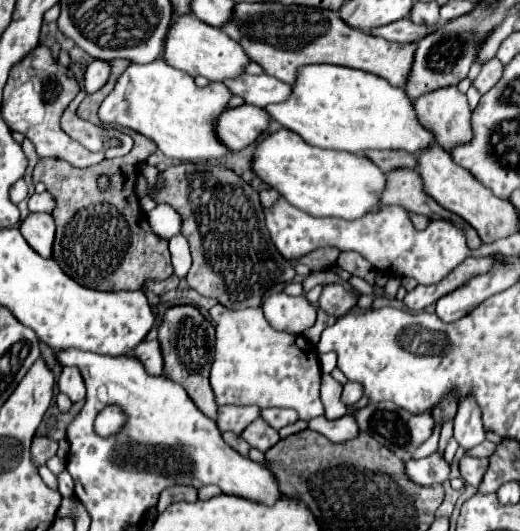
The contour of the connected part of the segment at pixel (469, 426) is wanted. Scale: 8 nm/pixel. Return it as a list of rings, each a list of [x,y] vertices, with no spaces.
[[[465,397],[459,403],[459,411],[455,417],[455,439],[463,449],[473,449],[485,441],[481,411],[471,397]]]

